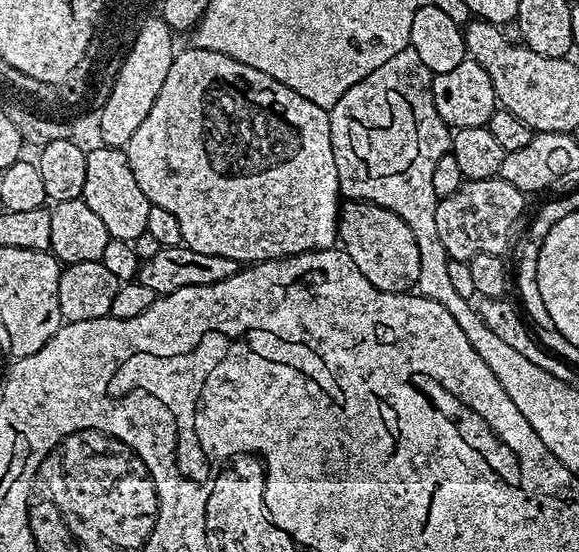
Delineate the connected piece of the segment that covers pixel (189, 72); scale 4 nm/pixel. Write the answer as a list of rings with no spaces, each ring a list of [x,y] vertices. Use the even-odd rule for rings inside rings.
[[[186,49],[176,53],[169,73],[165,75],[165,84],[161,84],[161,92],[157,92],[153,108],[149,108],[149,116],[141,120],[141,128],[133,132],[125,147],[127,163],[129,168],[133,168],[133,176],[137,176],[137,184],[141,184],[141,192],[145,192],[152,206],[165,208],[165,212],[177,216],[177,224],[181,224],[183,245],[193,248],[193,252],[209,252],[213,256],[229,256],[229,260],[237,260],[241,264],[254,264],[314,250],[332,249],[339,236],[341,195],[337,180],[337,160],[333,160],[329,111],[301,96],[301,92],[293,92],[293,88],[273,80],[273,76],[265,76],[265,72],[257,72],[257,68],[241,64],[241,60],[233,60],[233,56],[212,50]]]

